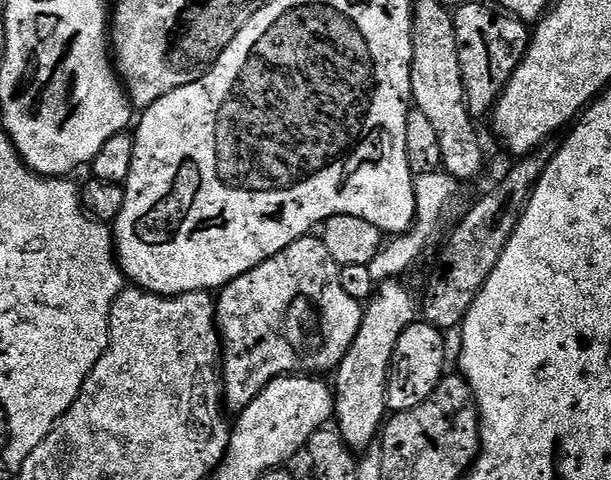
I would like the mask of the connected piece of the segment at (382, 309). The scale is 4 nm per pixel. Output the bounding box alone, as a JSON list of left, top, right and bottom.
[334,279,418,450]

